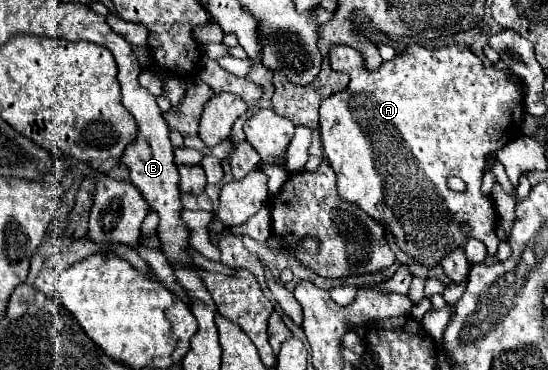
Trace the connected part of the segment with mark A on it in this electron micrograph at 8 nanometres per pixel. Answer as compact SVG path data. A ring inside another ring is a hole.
M342 43L332 45L329 60L333 70L350 75L348 87L330 95L320 105L322 145L336 173L338 195L388 227L396 245L420 265L434 267L456 247L466 245L468 237L460 231L460 223L468 223L470 237L480 239L488 255L494 257L500 243L496 237L498 213L492 197L482 193L482 175L488 155L516 139L522 127L522 79L514 73L506 75L502 69L486 67L462 43L440 49L408 45L404 51L396 51L392 61L382 61L378 71L364 69L362 55ZM448 175L462 177L466 183L464 193L456 193L446 185Z

